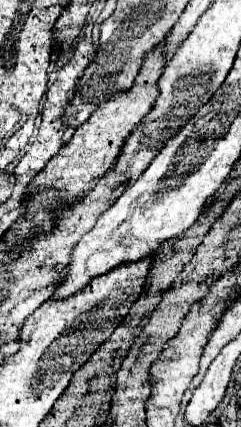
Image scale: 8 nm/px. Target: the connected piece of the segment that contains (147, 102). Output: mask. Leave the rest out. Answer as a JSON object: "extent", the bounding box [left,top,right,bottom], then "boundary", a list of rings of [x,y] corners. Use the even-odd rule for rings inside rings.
{"extent":[24,42,168,232],"boundary":[[[164,42],[158,44],[152,52],[148,52],[142,60],[140,72],[134,80],[134,86],[130,90],[124,92],[116,92],[108,102],[102,102],[100,108],[92,114],[92,118],[88,118],[88,122],[84,122],[82,126],[76,128],[72,140],[68,144],[64,144],[58,154],[54,154],[50,158],[50,162],[46,164],[46,168],[36,176],[36,180],[44,180],[44,184],[50,182],[50,190],[44,192],[34,192],[32,198],[28,198],[24,204],[28,208],[28,218],[38,222],[42,230],[50,232],[54,228],[54,216],[50,212],[44,210],[44,202],[48,198],[66,198],[66,200],[74,200],[74,198],[82,198],[84,190],[94,188],[94,184],[114,166],[120,148],[124,144],[124,140],[132,134],[132,130],[142,122],[142,118],[152,110],[160,90],[158,90],[158,78],[162,76],[162,70],[168,62],[166,54],[164,54]]]}

